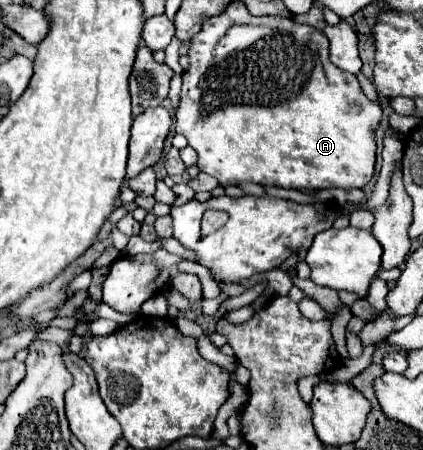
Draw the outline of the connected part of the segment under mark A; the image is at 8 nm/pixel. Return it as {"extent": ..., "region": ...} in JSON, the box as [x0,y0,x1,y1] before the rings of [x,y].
{"extent":[174,16,382,190],"region":[[[278,16],[272,18],[272,22],[266,22],[264,26],[232,26],[232,30],[228,32],[228,36],[236,36],[236,38],[226,38],[226,36],[224,36],[224,38],[218,42],[220,52],[218,52],[218,46],[216,46],[212,64],[210,64],[210,68],[208,68],[200,78],[196,78],[194,82],[190,82],[190,80],[186,78],[188,72],[182,74],[182,96],[180,96],[180,108],[176,110],[174,128],[176,128],[178,134],[184,134],[184,136],[188,138],[188,146],[192,146],[192,148],[198,152],[198,168],[200,168],[202,172],[214,176],[214,178],[220,182],[220,186],[234,186],[236,182],[256,182],[256,184],[270,184],[270,186],[282,186],[282,188],[294,188],[294,190],[320,190],[320,188],[344,188],[344,190],[348,190],[348,188],[364,188],[364,186],[372,180],[372,176],[374,176],[374,164],[376,164],[376,140],[374,140],[374,132],[376,132],[376,128],[378,128],[378,124],[380,124],[382,108],[380,108],[378,102],[368,100],[368,98],[364,96],[364,92],[362,92],[362,88],[360,88],[360,82],[358,82],[358,90],[354,92],[354,94],[356,94],[354,100],[348,98],[346,94],[330,94],[330,92],[326,92],[326,90],[328,90],[328,80],[326,80],[326,74],[324,74],[324,72],[334,72],[334,66],[332,66],[332,62],[330,62],[330,58],[328,58],[328,38],[326,38],[320,30],[316,30],[316,28],[312,28],[312,26],[296,24],[294,20],[288,20],[288,22],[286,22],[286,20],[278,18]]]}

